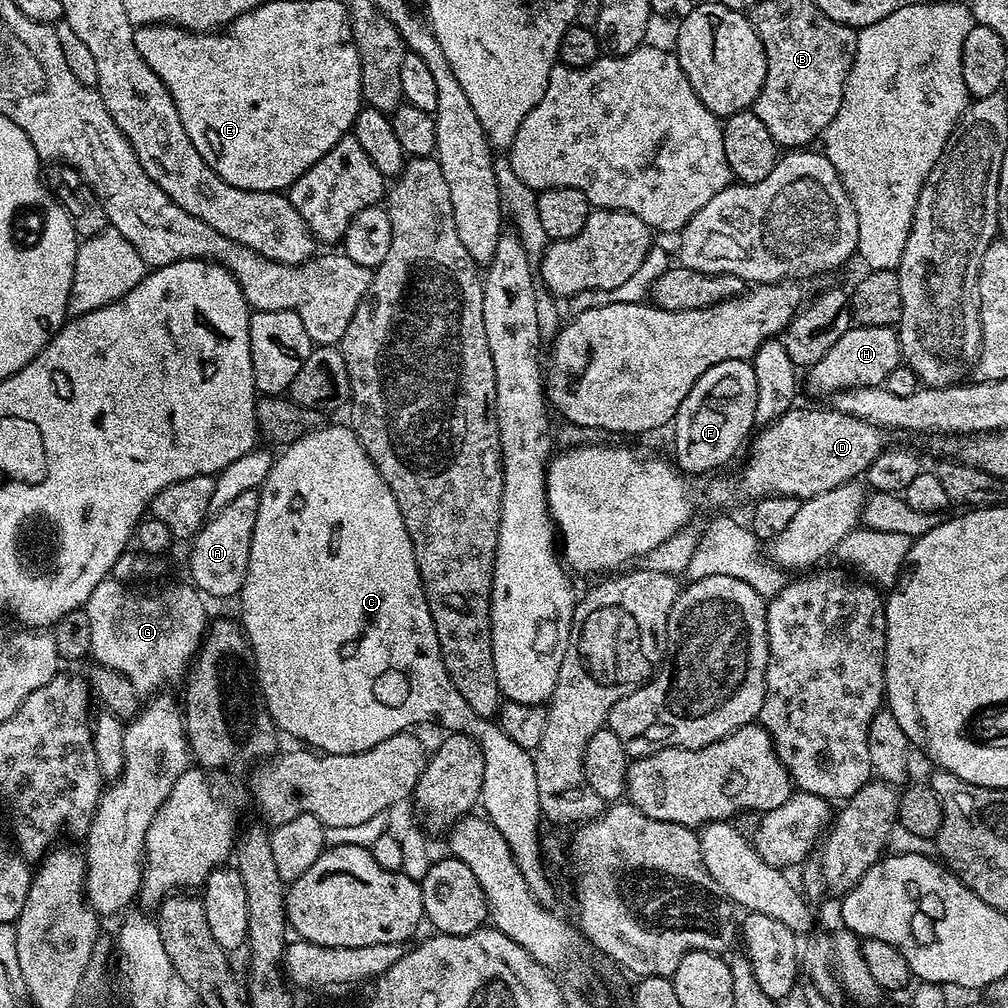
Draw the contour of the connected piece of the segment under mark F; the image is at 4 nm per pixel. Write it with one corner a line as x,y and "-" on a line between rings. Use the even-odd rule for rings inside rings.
727,360
710,366
694,382
690,394
682,398
682,406
678,406
676,419
670,425
676,439
676,467
685,474
712,472
722,467
740,447
745,447
756,424
757,406
758,378
749,361

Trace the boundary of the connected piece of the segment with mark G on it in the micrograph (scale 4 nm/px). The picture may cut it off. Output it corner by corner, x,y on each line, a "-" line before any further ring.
115,578
98,582
83,610
90,620
91,659
110,670
118,670
118,674
124,674
134,682
136,692
147,694
155,690
156,684
163,682
164,676
168,680
179,681
187,673
192,657
200,649
208,631
210,615
204,609
205,597
191,583
172,584
157,592
135,592
132,588
135,587

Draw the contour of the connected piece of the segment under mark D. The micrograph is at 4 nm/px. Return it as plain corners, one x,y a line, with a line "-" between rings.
794,406
786,414
779,416
771,424
763,425
755,433
750,447
747,449
748,461
740,468
740,473
733,480
720,480
716,484
716,492
733,500
736,504
747,505
764,499
765,496
795,496
797,500
809,500
818,494
826,494
826,490
834,490
834,486
851,484
857,478
867,473
870,462
878,458
878,454
886,447
885,429
874,426
862,418
854,418
850,414
840,412
838,409
825,406
825,408
800,408

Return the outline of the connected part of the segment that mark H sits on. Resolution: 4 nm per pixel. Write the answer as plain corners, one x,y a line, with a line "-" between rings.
853,326
807,369
808,388
825,398
851,388
879,388
886,374
890,374
890,370
897,368
901,362
900,338
895,327

